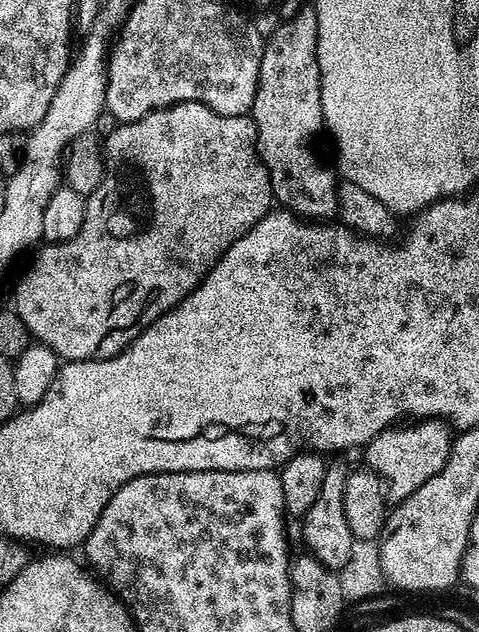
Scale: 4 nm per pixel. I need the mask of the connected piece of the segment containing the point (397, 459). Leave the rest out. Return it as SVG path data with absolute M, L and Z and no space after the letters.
M421 418L404 426L388 428L385 432L380 432L378 437L380 440L385 440L385 444L389 444L385 452L393 452L393 456L385 456L385 460L377 456L377 460L373 460L370 464L377 464L377 475L387 485L388 499L402 496L406 500L405 492L415 494L415 490L419 490L419 486L423 486L427 478L435 478L435 474L443 470L443 462L447 462L453 445L454 433L444 420Z

